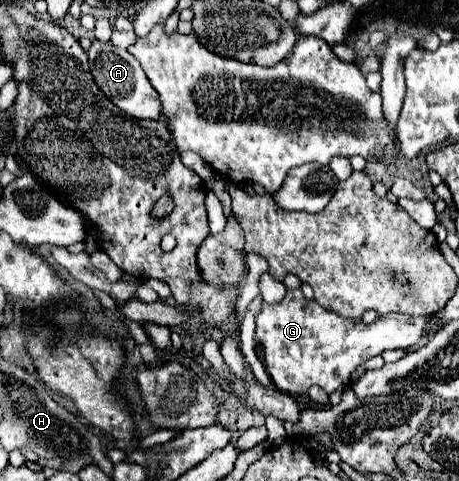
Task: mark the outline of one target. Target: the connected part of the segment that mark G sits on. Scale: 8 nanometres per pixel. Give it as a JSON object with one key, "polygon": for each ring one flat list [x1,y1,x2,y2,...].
{"polygon":[[294,289,288,291,280,303,262,305,262,311,256,317,256,339,264,347,266,371,280,391,302,395,312,385,320,385,328,393,334,393,350,383,350,373,360,363,386,349,414,347,428,327,438,331,442,323,432,323,432,317,390,313,378,317,372,325,364,325,362,321,344,319,326,311,316,301,304,299,300,289]]}

